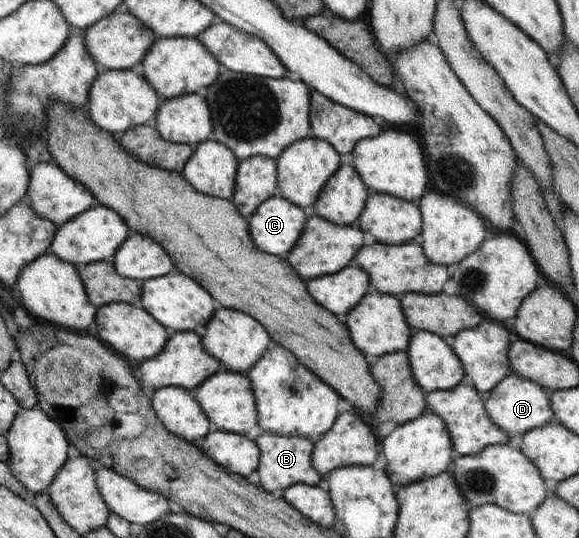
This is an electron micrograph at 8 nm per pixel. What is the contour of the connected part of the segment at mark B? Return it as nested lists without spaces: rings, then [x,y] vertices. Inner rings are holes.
[[[266,433],[255,438],[260,447],[260,464],[256,468],[259,473],[261,489],[273,494],[275,491],[286,491],[297,483],[317,485],[321,480],[319,469],[312,464],[315,443],[304,436],[281,436]]]

